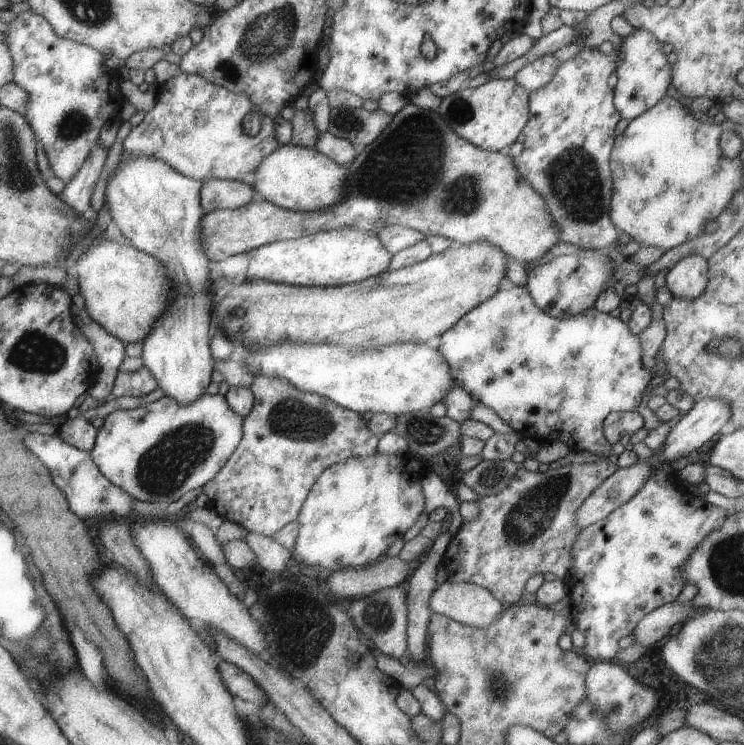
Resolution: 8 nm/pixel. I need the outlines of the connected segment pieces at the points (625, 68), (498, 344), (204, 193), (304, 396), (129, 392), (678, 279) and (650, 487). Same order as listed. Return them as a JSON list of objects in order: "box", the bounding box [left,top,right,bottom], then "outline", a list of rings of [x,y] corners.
[{"box":[614,30,672,120],"outline":[[[633,30],[627,37],[622,38],[616,64],[617,85],[614,89],[616,110],[622,119],[634,120],[658,101],[666,96],[671,83],[672,65],[668,55],[662,50],[663,43],[648,30]]]},{"box":[428,286,652,457],"outline":[[[525,286],[500,290],[467,312],[444,334],[430,339],[428,344],[440,350],[452,370],[450,374],[456,386],[491,408],[521,436],[542,438],[547,442],[561,440],[570,449],[603,457],[620,456],[628,445],[626,442],[610,444],[602,422],[614,410],[636,411],[652,380],[650,370],[642,365],[639,336],[632,334],[619,317],[592,306],[570,318],[554,318],[540,310]]]},{"box":[200,178,259,213],"outline":[[[210,178],[200,192],[205,213],[218,209],[237,209],[259,200],[256,190],[248,183],[232,179]]]},{"box":[204,376,381,537],"outline":[[[256,376],[250,386],[255,396],[254,408],[250,410],[250,414],[244,418],[243,422],[243,436],[242,440],[238,443],[236,450],[232,452],[230,458],[226,461],[226,464],[218,471],[218,474],[214,475],[213,479],[210,479],[204,486],[204,494],[208,497],[209,507],[215,509],[217,513],[230,522],[242,525],[249,532],[256,532],[267,537],[274,536],[278,530],[282,530],[286,524],[297,520],[300,509],[310,492],[310,488],[320,474],[336,464],[336,462],[344,462],[348,458],[366,458],[366,456],[372,456],[377,452],[377,444],[381,436],[376,436],[369,428],[369,422],[364,419],[362,414],[354,412],[354,410],[348,410],[348,408],[342,408],[340,404],[328,400],[328,398],[322,398],[322,396],[316,394],[316,392],[300,392],[298,388],[294,388],[288,380],[284,378],[270,378],[270,376]]]},{"box":[112,366,158,397],"outline":[[[143,366],[135,372],[118,372],[112,394],[118,397],[140,397],[150,394],[158,383],[154,375]]]},{"box":[666,256,709,300],"outline":[[[686,256],[678,264],[669,265],[666,284],[676,298],[694,300],[704,294],[708,286],[709,260],[702,256]]]},{"box":[569,468,726,661],"outline":[[[659,468],[646,480],[640,492],[624,502],[606,518],[581,529],[572,546],[572,566],[569,598],[571,616],[576,629],[585,636],[585,656],[595,661],[609,661],[620,651],[618,642],[633,634],[638,622],[654,609],[676,601],[688,583],[684,574],[684,562],[702,544],[702,540],[726,522],[723,508],[710,505],[706,499],[697,498],[677,480],[667,482],[669,469]]]}]

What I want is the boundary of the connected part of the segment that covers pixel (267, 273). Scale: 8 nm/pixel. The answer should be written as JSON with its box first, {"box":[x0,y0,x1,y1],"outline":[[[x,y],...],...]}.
{"box":[246,228,392,286],"outline":[[[352,228],[320,231],[250,250],[246,276],[248,280],[262,278],[294,286],[344,286],[388,271],[392,255],[378,240],[377,234]]]}

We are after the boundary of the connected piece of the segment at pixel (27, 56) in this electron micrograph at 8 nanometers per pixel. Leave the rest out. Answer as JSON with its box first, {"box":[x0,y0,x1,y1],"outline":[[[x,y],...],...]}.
{"box":[5,10,126,182],"outline":[[[32,10],[22,11],[7,25],[10,32],[5,36],[13,58],[13,81],[28,92],[25,117],[38,138],[39,149],[50,161],[52,175],[70,182],[96,146],[102,126],[119,117],[126,100],[120,91],[120,75],[106,68],[104,54],[60,38],[50,23]]]}

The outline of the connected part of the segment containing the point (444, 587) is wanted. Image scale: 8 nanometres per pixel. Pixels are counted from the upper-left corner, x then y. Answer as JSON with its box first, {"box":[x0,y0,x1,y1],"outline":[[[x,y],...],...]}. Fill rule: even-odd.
{"box":[430,580,505,628],"outline":[[[446,580],[430,598],[432,613],[448,616],[456,622],[468,624],[468,626],[474,626],[474,628],[486,628],[492,622],[496,622],[496,618],[500,618],[505,607],[489,590],[476,584],[470,584],[470,582]]]}

